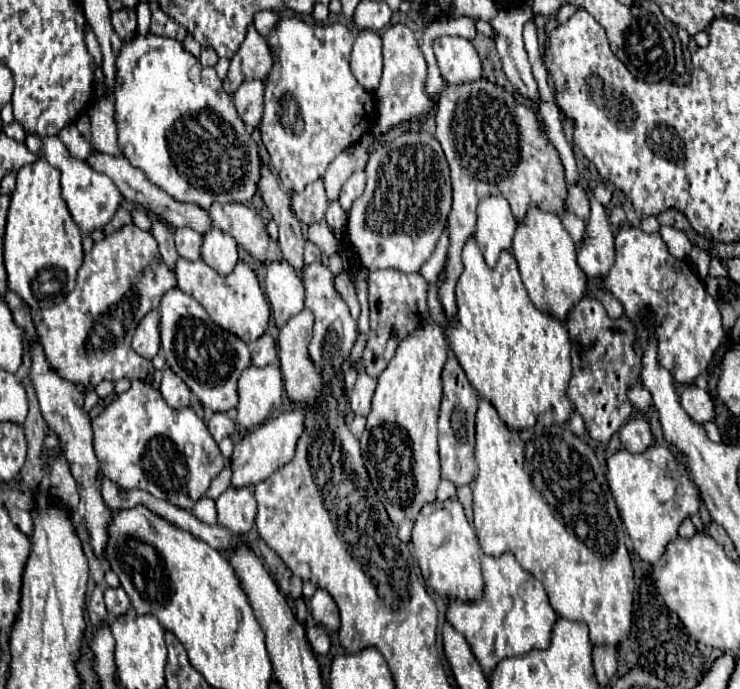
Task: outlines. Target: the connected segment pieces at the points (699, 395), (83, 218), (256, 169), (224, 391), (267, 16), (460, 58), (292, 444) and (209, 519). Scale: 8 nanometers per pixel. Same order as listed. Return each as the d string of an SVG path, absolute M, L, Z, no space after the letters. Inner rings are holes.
M696 385L684 387L684 391L680 395L680 403L686 409L686 413L700 425L714 419L714 403L712 403L710 395Z
M42 137L42 155L48 159L50 165L62 171L62 197L72 213L72 219L76 221L82 233L92 233L96 229L102 231L114 217L120 203L124 201L120 189L104 173L98 173L88 163L74 159L66 147L50 149L50 139L58 139L58 137Z
M134 35L130 41L122 43L122 49L116 57L116 81L114 81L114 103L116 103L116 125L118 125L118 143L122 147L124 157L130 161L130 165L134 165L136 169L142 169L146 173L146 177L158 185L160 189L164 189L166 193L170 193L170 197L174 197L176 201L182 203L194 203L200 205L202 209L210 207L212 203L246 203L254 197L256 189L258 189L258 177L260 177L260 159L258 159L258 145L254 143L254 139L250 137L250 133L244 127L244 121L238 117L236 107L232 97L222 89L222 81L218 79L214 67L204 67L200 63L200 59L196 59L192 53L188 53L180 41L170 39L170 37L162 37L162 35Z
M178 287L164 293L160 311L160 337L166 363L178 373L200 403L210 411L230 411L238 405L238 377L252 363L248 345L230 331L214 325L206 309Z
M262 11L258 13L258 17L254 19L254 27L262 33L262 35L268 35L280 21L280 15L276 11Z
M438 37L434 53L448 85L460 85L482 77L482 63L474 45L464 37Z
M306 407L306 409L292 409L292 411L284 411L274 419L268 419L266 423L258 425L258 429L246 433L242 437L240 443L236 443L234 455L232 455L232 465L234 465L234 475L232 475L232 485L256 485L258 481L264 481L266 477L270 477L276 469L280 469L282 465L290 463L294 459L294 451L296 451L296 443L304 433L304 421L306 415L310 415L314 409Z
M202 497L200 501L196 501L192 507L192 513L196 519L200 519L206 525L214 525L218 521L216 509L214 509L214 499L210 499L210 497Z

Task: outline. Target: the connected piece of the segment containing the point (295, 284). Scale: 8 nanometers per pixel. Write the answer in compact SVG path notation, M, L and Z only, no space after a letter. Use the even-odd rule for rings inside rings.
M280 259L268 265L264 287L278 327L304 309L304 283L288 261Z

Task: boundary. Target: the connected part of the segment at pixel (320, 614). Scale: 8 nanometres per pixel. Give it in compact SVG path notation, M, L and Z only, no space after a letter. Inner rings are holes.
M318 589L314 593L314 597L308 601L312 617L316 623L320 623L328 633L334 633L340 629L340 613L338 613L338 605L332 599L332 595L324 589Z

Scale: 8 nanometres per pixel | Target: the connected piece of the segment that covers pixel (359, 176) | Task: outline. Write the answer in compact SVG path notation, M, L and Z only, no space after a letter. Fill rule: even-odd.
M358 169L350 175L350 179L342 185L340 189L340 205L344 211L352 207L352 203L364 193L366 186L366 176L364 169Z

